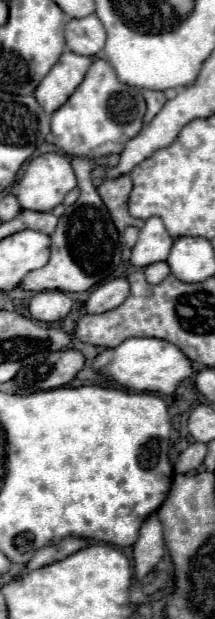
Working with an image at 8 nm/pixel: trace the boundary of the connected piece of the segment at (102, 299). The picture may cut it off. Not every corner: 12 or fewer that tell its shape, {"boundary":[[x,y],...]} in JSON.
{"boundary":[[126,278],[94,288],[86,300],[88,314],[118,308],[130,292]]}

